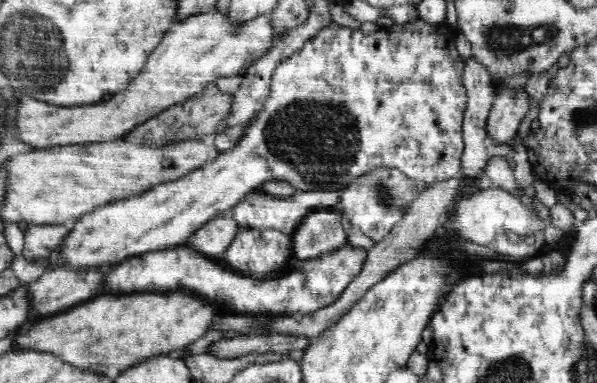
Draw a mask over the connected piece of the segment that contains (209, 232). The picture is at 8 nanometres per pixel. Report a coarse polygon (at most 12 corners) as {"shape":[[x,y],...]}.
{"shape":[[230,209],[198,229],[187,244],[212,261],[242,230]]}

